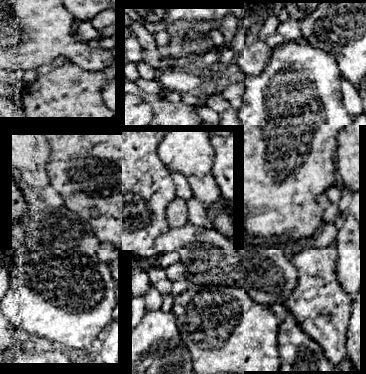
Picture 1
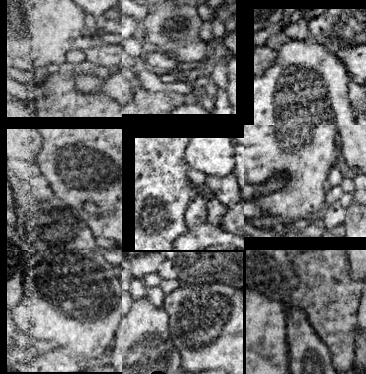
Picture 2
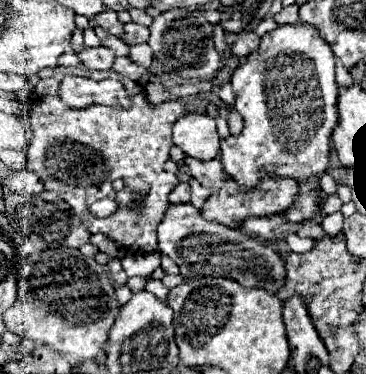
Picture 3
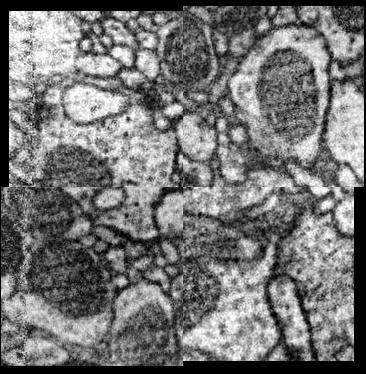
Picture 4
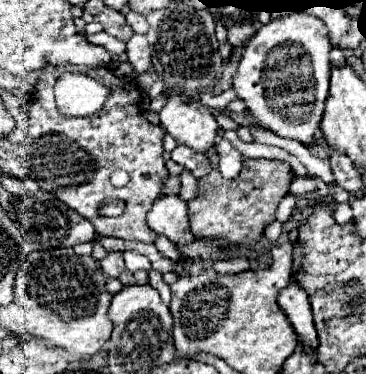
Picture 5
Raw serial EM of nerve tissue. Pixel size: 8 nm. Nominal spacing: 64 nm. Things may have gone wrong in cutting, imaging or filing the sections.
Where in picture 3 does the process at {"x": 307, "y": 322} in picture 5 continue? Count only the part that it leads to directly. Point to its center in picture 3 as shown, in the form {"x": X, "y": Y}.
{"x": 309, "y": 357}

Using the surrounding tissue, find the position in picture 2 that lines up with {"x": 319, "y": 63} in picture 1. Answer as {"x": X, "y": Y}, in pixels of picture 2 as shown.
{"x": 329, "y": 70}

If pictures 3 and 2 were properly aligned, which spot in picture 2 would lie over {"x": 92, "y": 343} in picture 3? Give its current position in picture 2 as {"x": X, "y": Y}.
{"x": 98, "y": 340}

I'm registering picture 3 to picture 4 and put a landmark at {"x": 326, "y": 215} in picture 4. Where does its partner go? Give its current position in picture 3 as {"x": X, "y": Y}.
{"x": 338, "y": 229}

